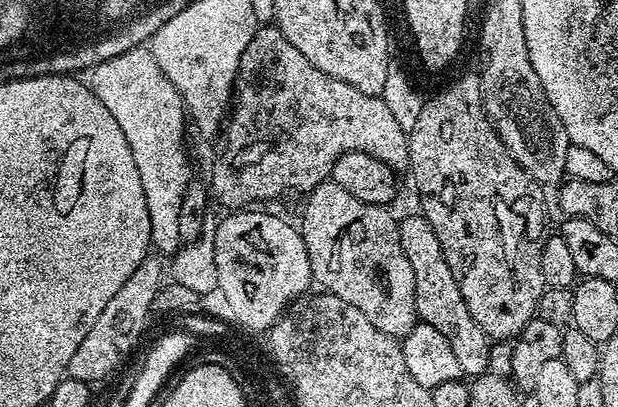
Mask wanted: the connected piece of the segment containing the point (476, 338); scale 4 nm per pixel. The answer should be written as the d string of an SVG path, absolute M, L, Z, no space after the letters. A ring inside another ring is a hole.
M415 212L412 218L398 223L399 243L413 268L415 281L415 312L419 322L428 322L445 340L449 340L449 348L457 355L457 364L461 364L464 375L478 376L488 373L490 364L490 348L492 339L469 316L469 308L461 296L461 288L457 288L457 280L453 280L453 272L449 272L449 264L445 264L445 256L437 236L433 232L433 224Z

